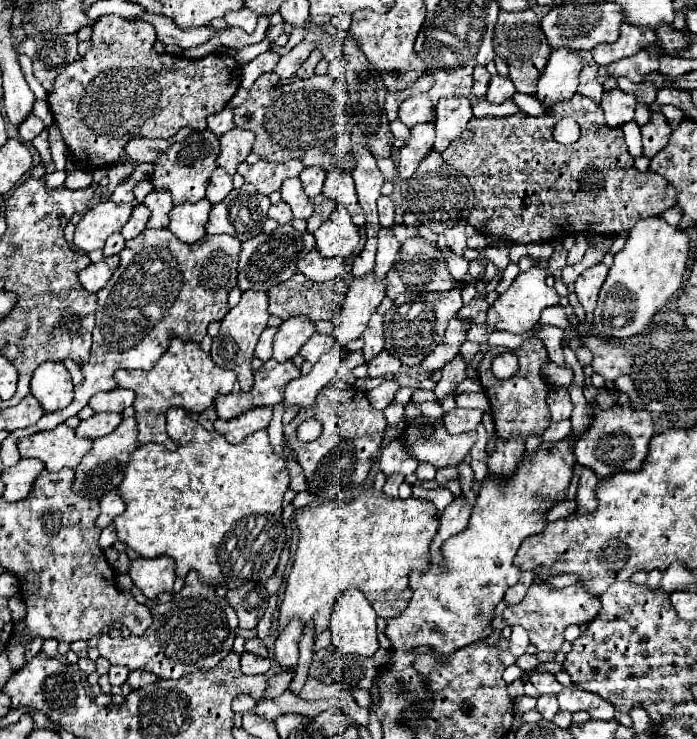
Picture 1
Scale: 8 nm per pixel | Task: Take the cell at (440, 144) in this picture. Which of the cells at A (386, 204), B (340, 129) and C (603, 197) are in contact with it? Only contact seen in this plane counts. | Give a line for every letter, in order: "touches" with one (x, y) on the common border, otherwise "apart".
A: apart
B: apart
C: touches (459, 137)

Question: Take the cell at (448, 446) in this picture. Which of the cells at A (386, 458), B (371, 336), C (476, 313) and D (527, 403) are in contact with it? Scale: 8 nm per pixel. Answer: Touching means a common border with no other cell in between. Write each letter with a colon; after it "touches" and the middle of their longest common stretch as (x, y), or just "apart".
A: touches (407, 449)
B: apart
C: apart
D: apart

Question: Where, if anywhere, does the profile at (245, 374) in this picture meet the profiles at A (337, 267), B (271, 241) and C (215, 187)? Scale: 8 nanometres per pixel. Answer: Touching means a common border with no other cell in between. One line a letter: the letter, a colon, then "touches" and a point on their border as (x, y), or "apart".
A: apart
B: touches (255, 290)
C: apart

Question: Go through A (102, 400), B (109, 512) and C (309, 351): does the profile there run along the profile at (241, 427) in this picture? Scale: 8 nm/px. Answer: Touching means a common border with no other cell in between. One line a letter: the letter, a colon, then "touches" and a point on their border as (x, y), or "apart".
A: apart
B: apart
C: apart

